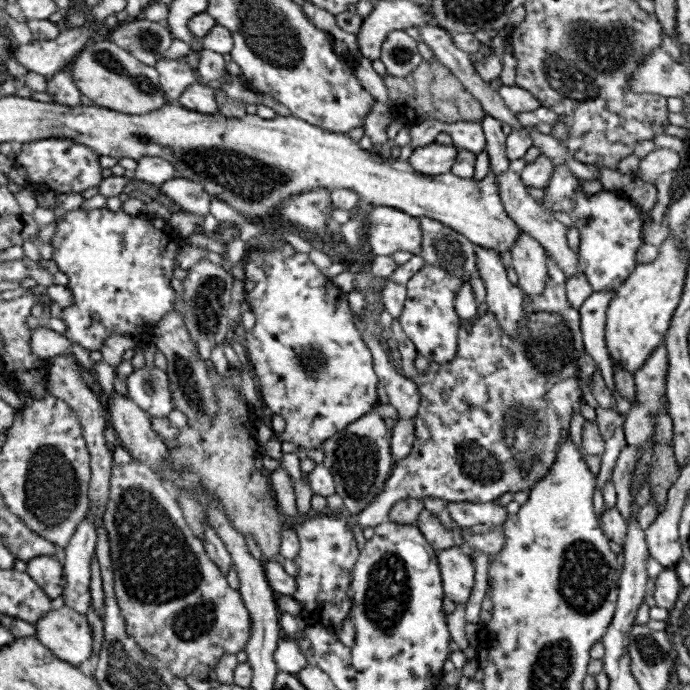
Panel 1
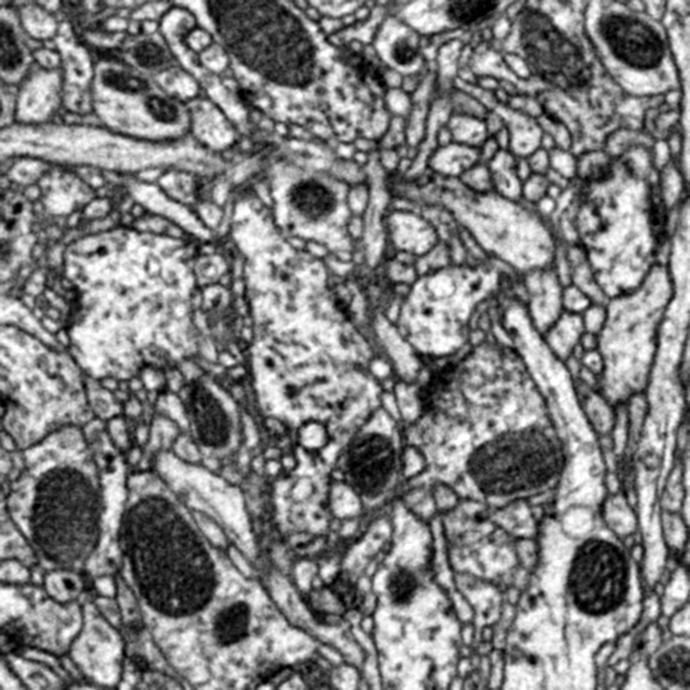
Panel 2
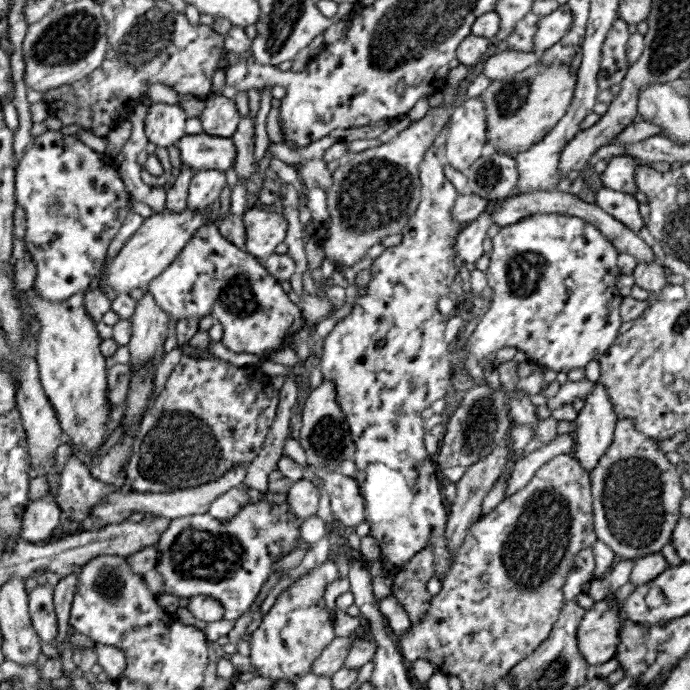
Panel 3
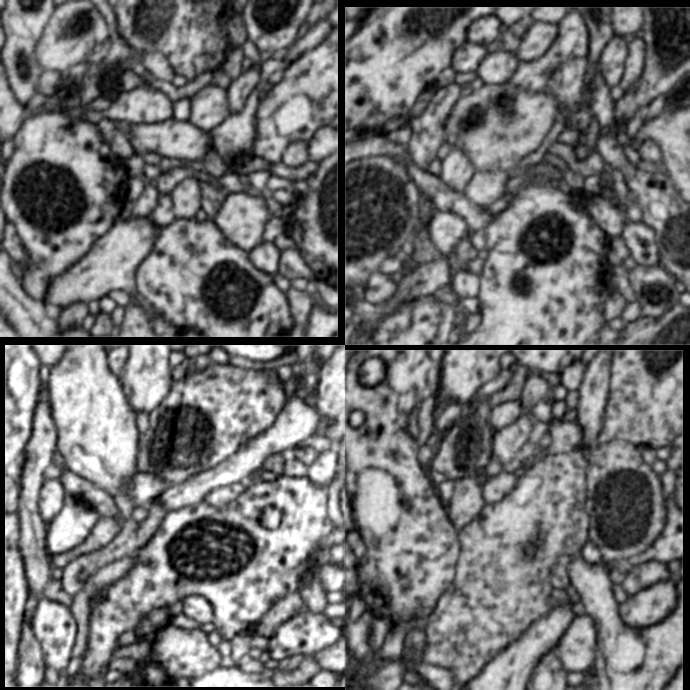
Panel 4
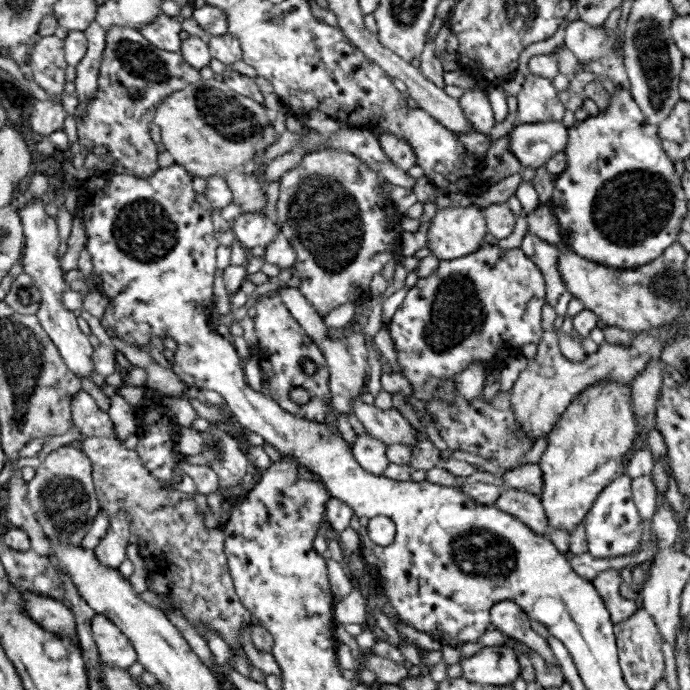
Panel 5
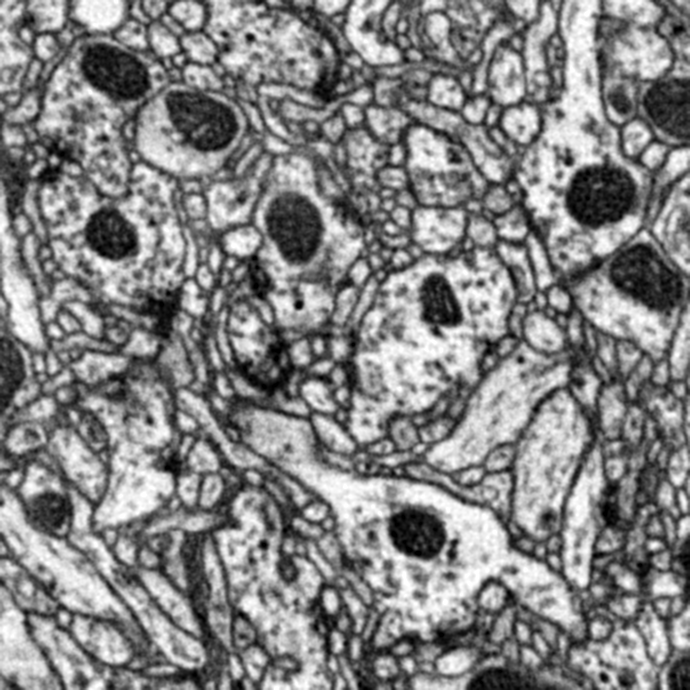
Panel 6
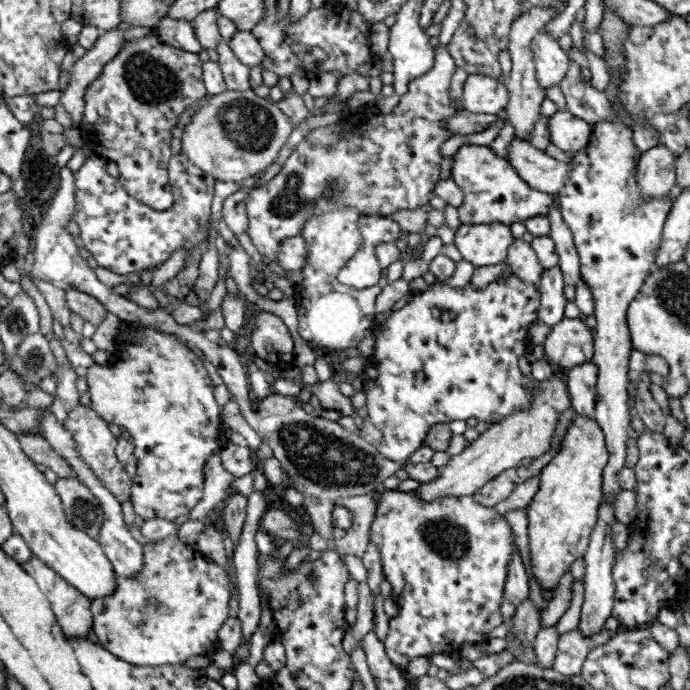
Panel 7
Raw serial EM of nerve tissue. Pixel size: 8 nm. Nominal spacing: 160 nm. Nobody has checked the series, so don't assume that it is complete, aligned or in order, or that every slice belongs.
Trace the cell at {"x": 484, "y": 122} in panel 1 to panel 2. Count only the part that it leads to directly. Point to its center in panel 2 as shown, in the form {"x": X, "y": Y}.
{"x": 502, "y": 166}

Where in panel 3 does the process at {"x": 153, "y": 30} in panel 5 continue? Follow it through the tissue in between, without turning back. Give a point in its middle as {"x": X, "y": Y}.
{"x": 552, "y": 27}

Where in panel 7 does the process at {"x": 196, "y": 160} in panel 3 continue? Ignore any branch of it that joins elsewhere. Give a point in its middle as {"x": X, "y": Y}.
{"x": 566, "y": 132}

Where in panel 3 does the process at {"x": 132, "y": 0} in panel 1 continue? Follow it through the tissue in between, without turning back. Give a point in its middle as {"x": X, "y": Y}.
{"x": 398, "y": 51}

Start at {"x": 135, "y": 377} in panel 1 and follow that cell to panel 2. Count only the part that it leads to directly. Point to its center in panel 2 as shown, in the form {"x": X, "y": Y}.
{"x": 162, "y": 431}

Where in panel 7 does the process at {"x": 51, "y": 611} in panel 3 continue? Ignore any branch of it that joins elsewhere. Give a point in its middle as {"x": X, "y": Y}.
{"x": 630, "y": 672}

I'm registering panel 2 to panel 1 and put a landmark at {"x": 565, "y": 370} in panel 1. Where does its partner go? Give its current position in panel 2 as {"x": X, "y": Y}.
{"x": 574, "y": 370}

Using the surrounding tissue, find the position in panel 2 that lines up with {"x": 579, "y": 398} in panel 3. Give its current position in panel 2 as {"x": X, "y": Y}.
{"x": 120, "y": 415}

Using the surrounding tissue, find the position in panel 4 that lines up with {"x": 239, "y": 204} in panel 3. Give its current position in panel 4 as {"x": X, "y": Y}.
{"x": 231, "y": 196}

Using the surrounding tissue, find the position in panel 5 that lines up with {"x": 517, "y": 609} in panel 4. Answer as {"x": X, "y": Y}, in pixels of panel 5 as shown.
{"x": 165, "y": 604}

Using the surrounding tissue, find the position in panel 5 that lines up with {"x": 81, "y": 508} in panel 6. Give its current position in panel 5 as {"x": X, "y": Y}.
{"x": 105, "y": 506}

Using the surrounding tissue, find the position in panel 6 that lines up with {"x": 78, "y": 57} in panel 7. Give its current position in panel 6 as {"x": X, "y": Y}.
{"x": 41, "y": 60}

